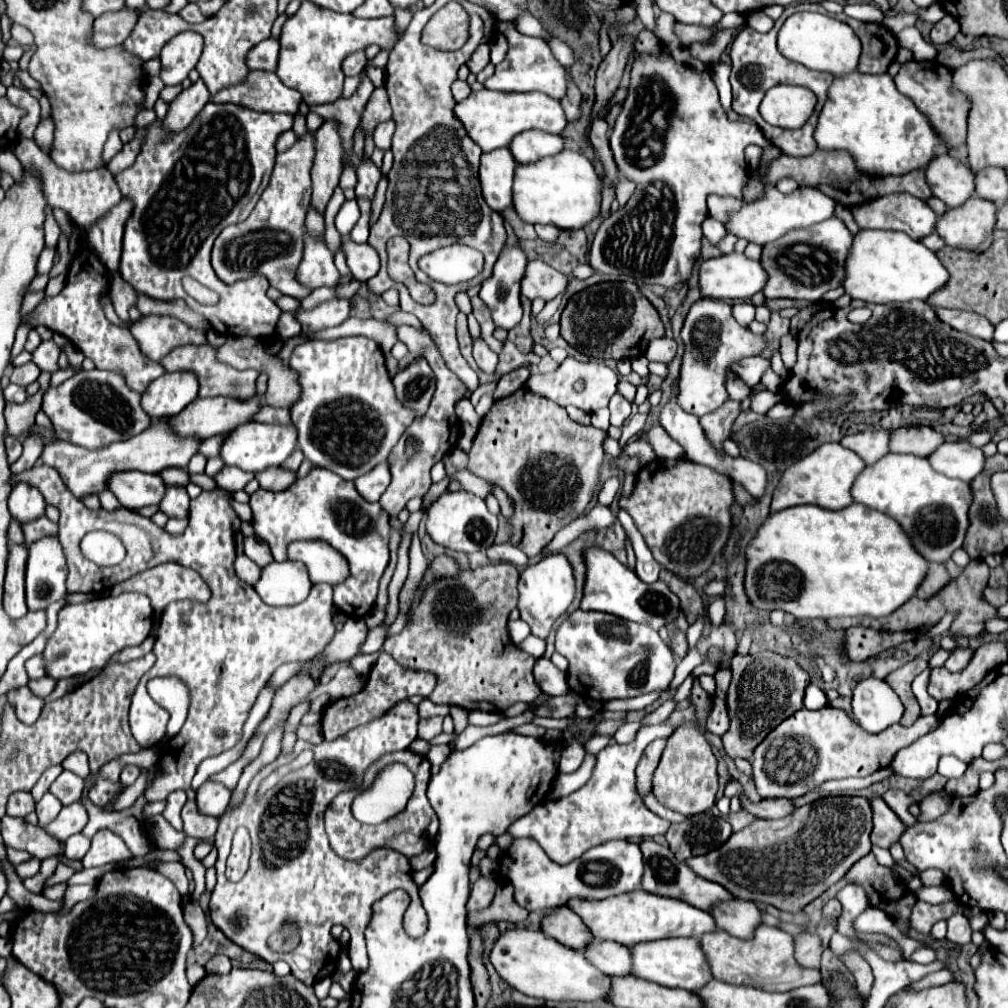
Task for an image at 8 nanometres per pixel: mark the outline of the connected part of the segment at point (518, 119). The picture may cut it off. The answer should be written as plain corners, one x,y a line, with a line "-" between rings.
472,91
468,99
456,103
456,115
464,123
468,135
480,145
482,151
494,151
500,147
510,147
512,139
528,129
540,129
546,133
562,133
566,127
566,113
558,99
544,95
540,91
530,93
502,93
502,91

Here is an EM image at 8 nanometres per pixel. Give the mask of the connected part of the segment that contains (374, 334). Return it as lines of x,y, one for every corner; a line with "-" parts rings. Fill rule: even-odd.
348,317
342,325
318,331
310,335
310,339
338,339
338,337
348,337
348,335
364,335
368,339
374,339
384,351
390,351
400,341
396,329
398,329
396,325
386,323
386,321

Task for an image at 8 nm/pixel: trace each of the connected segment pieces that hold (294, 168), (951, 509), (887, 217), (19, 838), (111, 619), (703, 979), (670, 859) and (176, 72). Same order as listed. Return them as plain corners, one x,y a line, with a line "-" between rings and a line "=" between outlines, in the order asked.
312,133
298,139
298,143
276,157
276,165
266,191
252,209
250,217
228,225
216,239
212,249
212,267
220,281
232,285
240,279
250,279
252,275
266,275
272,287
284,295
304,299
310,289
300,285
292,273
302,259
302,227
306,217
306,207
310,203
310,167
314,159
314,137
=
888,453
874,465
868,465
852,487
856,503
894,517
910,535
916,551
928,561
944,563
962,547
968,531
968,507
972,503
972,487
960,479
950,479
932,469
928,459
916,455
=
892,193
892,195
880,197
880,199
868,201
864,205
856,205
856,207
852,207
852,215
854,215
860,229
904,231
906,235
910,235
916,241
934,233
936,221
938,221
938,215
930,209
930,205
926,201
920,201
920,199
916,199
914,195
908,195
908,193
=
2,817
2,837
6,847
28,851
38,859
62,853
62,843
44,833
46,831
42,831
38,825
32,825
22,817
=
130,591
116,597
106,595
76,605
64,605
58,613
57,628
46,643
46,651
60,655
60,659
56,667
46,667
46,673
48,677
64,679
82,675
96,667
104,667
110,661
110,657
122,651
124,647
140,645
148,637
150,629
152,629
152,607
148,595
144,593
=
660,939
650,943
638,943
632,947
634,957
634,975
640,979
648,979
652,983
664,985
664,987
678,987
688,991
702,989
712,979
712,969
708,967
708,959
700,947
698,939
=
644,839
640,843
640,849
642,849
642,855
644,855
644,877
642,877
642,889
644,891
660,895
660,897
680,899
680,901
684,901
684,903
688,903
692,907
702,909
702,911
710,911
714,903
734,899
734,895
730,895
730,891
726,891
718,883
712,883
712,881
706,881
706,879
694,875
686,863
678,861
672,855
672,851
668,847
658,845
652,839
=
184,31
176,39
168,41
164,45
164,51
160,53
162,69
160,79
166,85
180,85
188,73
196,67
202,53
202,35

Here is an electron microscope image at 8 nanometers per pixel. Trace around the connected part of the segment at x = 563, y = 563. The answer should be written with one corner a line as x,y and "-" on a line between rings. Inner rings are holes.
562,553
548,555
544,559
540,559
538,563
528,565
520,573
520,581
518,581
520,619
530,625
532,635
536,635
540,639
546,639
554,621
560,615
564,615
566,609
570,607
574,595
576,595
576,583
574,583
574,569
572,569
570,561

